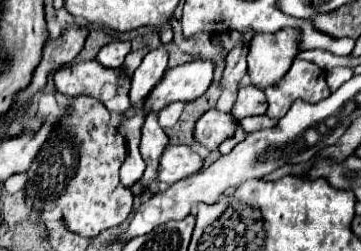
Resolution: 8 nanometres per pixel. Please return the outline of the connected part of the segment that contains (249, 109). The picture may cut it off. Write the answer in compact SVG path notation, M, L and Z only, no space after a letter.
M247 85L247 87L241 87L239 89L239 95L237 95L237 101L231 109L233 117L235 119L243 119L243 117L249 117L249 115L263 115L267 111L267 101L265 101L265 93L253 85Z

